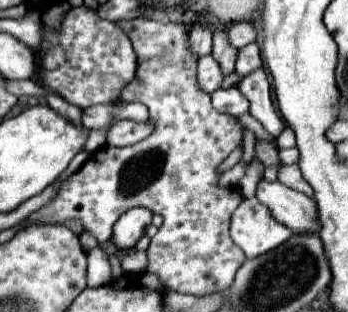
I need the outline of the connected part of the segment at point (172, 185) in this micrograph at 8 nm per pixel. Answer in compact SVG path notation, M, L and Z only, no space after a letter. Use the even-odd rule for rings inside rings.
M136 17L130 21L116 21L116 25L128 35L138 57L136 77L122 89L122 101L140 101L150 109L150 119L156 125L150 137L128 147L104 145L88 157L88 161L64 181L58 197L34 213L28 221L58 223L70 217L82 221L84 229L90 231L98 243L112 239L112 229L118 217L132 207L146 207L152 213L164 217L162 227L152 237L148 247L148 273L156 273L160 281L170 291L188 295L208 295L224 291L232 285L236 271L246 261L242 251L234 251L234 243L228 237L228 225L234 209L244 201L240 189L220 187L220 163L230 155L230 151L242 141L242 129L236 119L216 111L210 103L210 95L196 85L196 61L198 57L190 49L190 29L180 21L152 21L146 17Z

